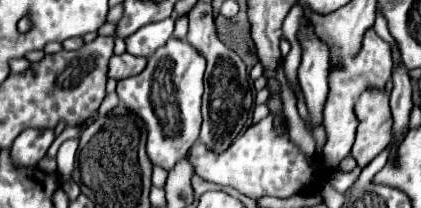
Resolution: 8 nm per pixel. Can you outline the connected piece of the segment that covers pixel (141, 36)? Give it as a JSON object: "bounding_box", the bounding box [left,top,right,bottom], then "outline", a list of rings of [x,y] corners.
{"bounding_box":[126,18,174,56],"outline":[[[174,18],[152,22],[126,38],[126,50],[134,56],[152,56],[174,32]]]}

